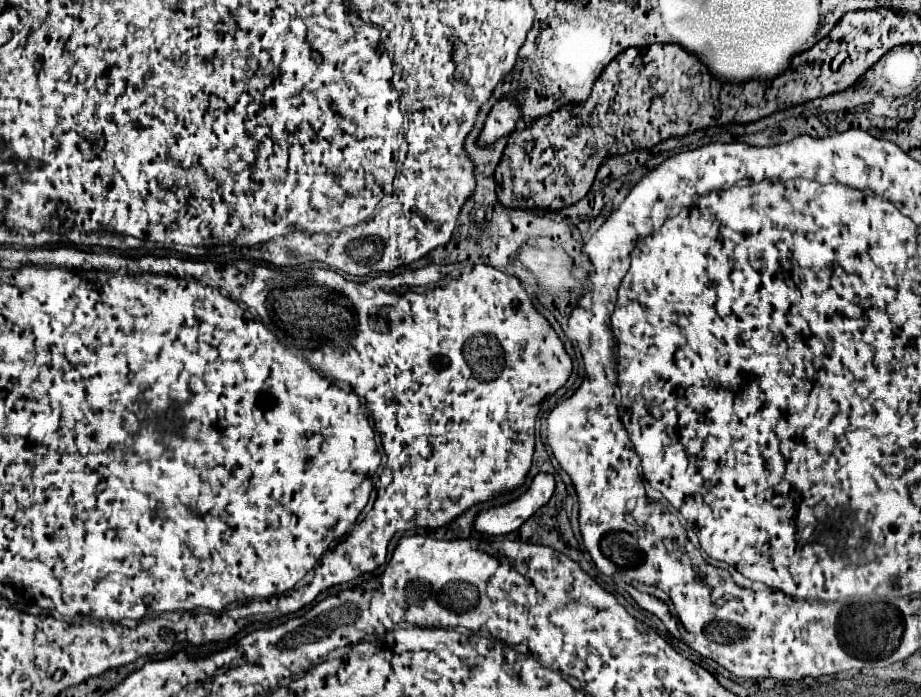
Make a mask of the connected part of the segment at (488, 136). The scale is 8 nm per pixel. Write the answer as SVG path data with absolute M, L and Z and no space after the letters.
M506 99L498 101L486 119L484 131L480 135L480 143L492 145L496 139L508 137L508 133L516 129L518 121L520 121L518 105L514 105L514 101L506 101Z

